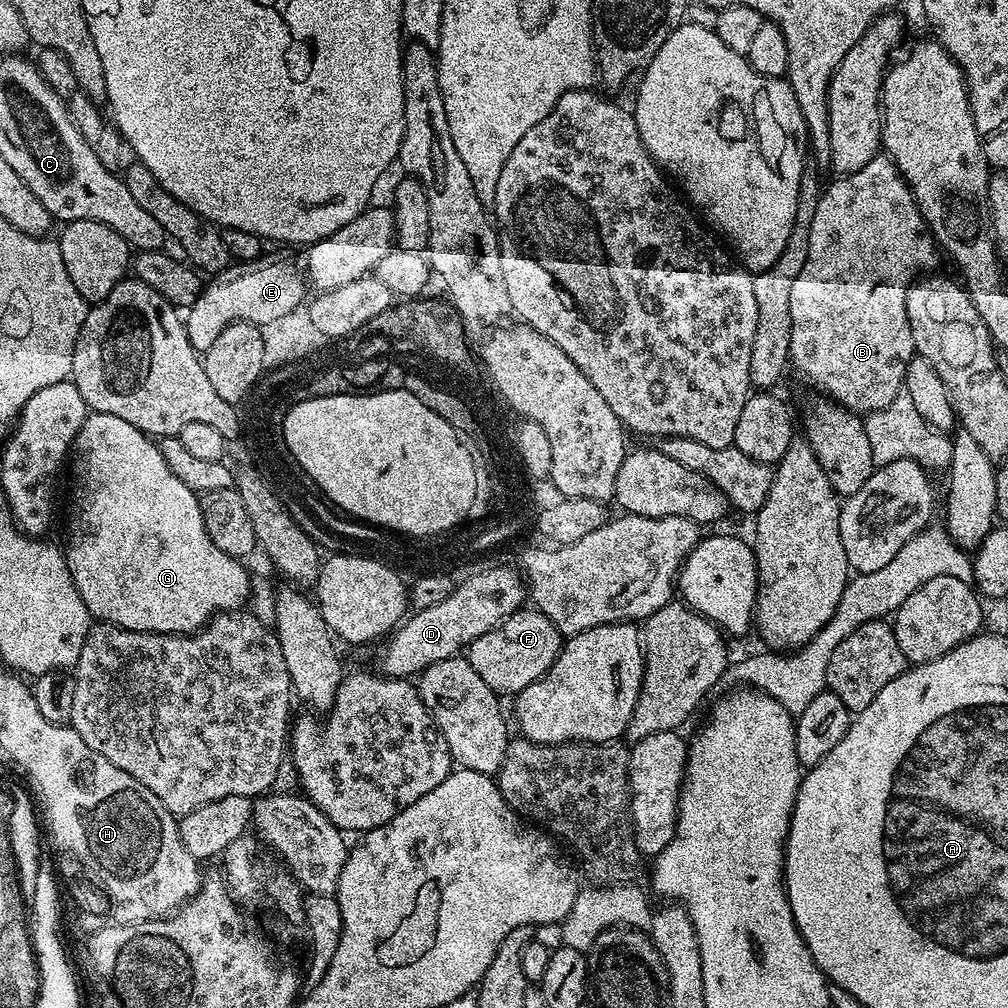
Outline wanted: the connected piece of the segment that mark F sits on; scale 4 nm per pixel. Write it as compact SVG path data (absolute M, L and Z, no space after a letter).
M521 610L507 616L494 630L474 638L474 642L466 649L466 655L470 666L478 670L482 682L486 682L490 690L494 690L501 697L512 698L517 692L526 690L526 686L530 686L544 676L546 670L550 670L550 666L558 658L561 643L560 631L554 626L554 622L550 622L550 618L546 618L541 612L535 610Z

